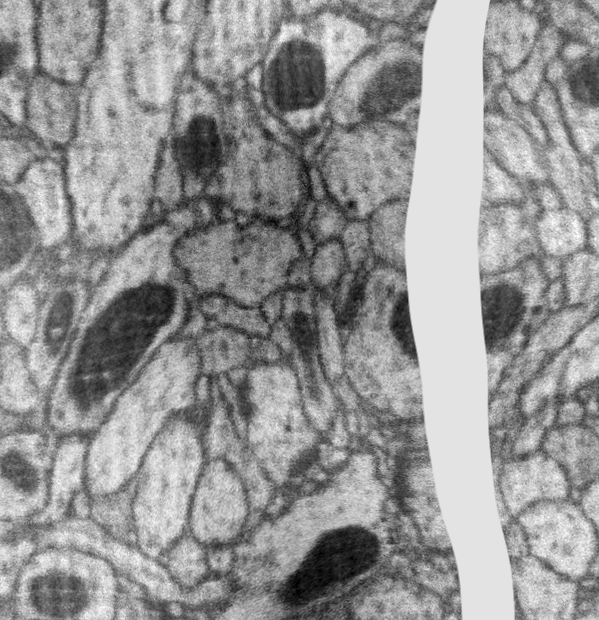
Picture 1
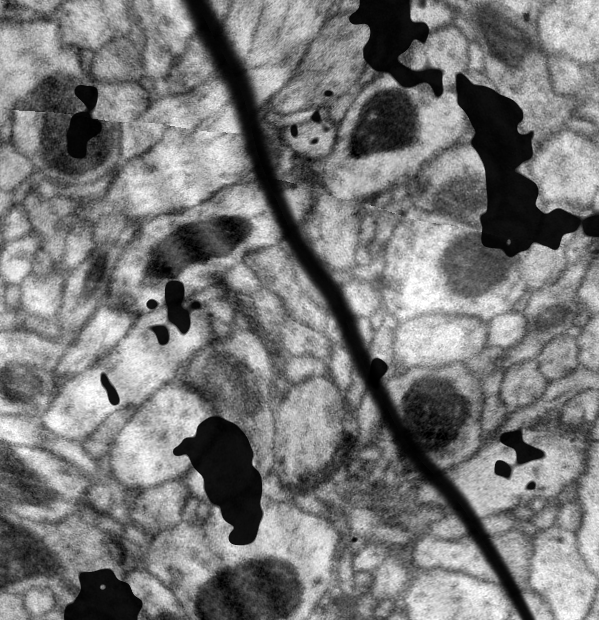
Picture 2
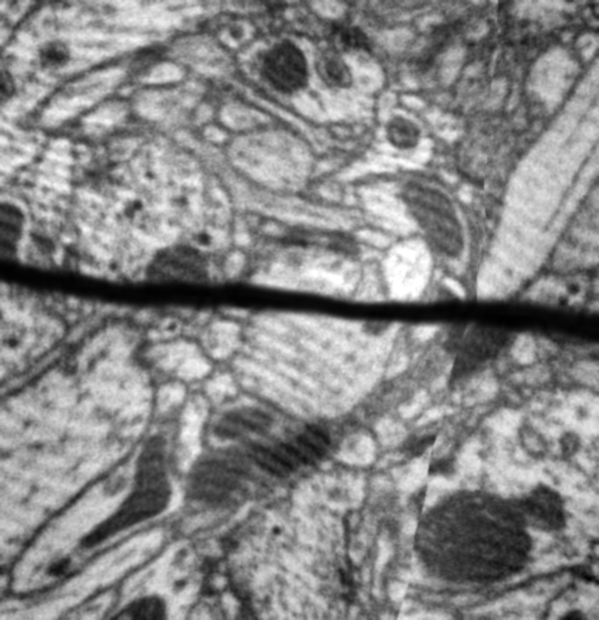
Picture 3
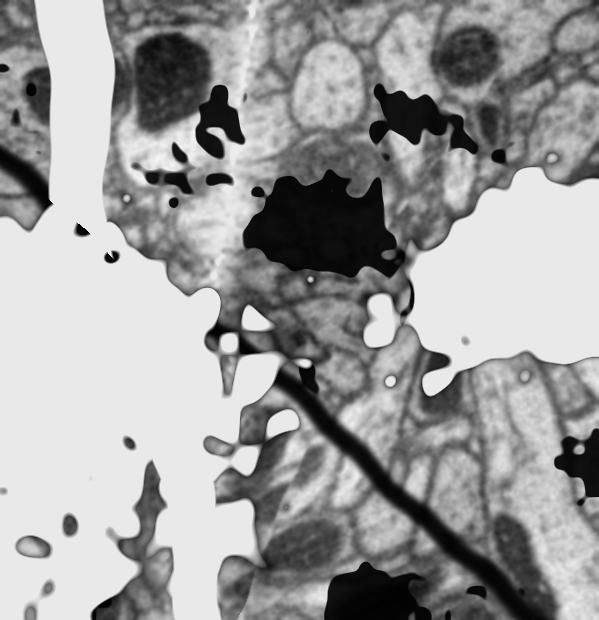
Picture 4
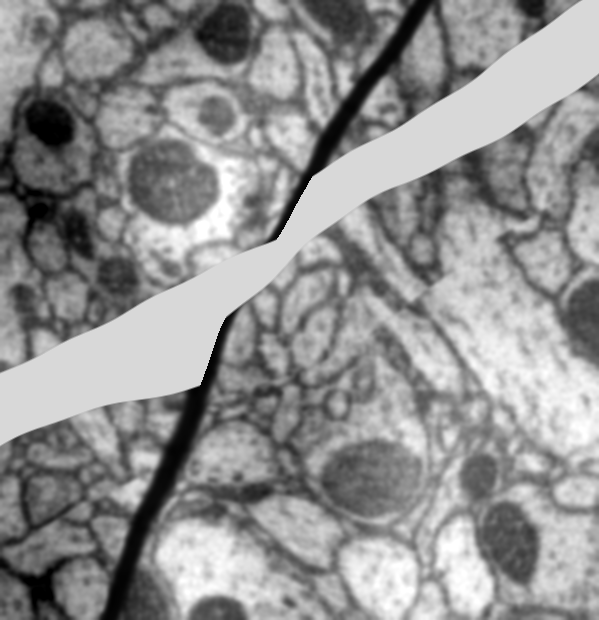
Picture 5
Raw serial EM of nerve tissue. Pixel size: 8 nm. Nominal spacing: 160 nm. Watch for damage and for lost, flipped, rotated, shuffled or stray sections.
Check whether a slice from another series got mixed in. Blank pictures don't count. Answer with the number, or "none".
3

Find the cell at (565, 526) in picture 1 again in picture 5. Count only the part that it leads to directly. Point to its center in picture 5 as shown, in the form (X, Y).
(78, 588)

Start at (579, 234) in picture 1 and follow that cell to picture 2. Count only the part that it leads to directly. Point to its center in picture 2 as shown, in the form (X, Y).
(508, 330)

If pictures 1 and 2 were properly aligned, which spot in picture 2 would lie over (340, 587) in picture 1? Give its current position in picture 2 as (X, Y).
(259, 616)

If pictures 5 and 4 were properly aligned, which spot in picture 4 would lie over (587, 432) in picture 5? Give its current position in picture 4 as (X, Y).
(584, 89)

